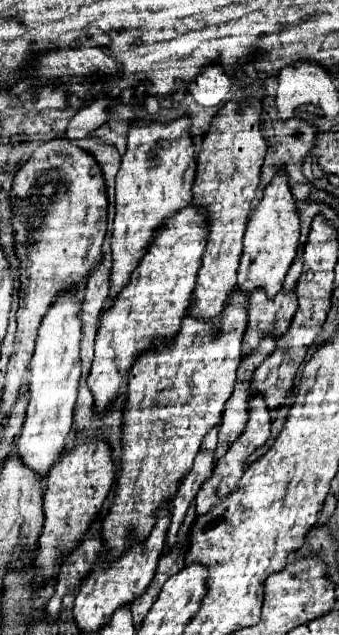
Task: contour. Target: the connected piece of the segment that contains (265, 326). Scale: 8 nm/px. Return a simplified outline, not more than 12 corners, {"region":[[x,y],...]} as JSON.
{"region":[[296,289],[272,299],[252,291],[242,355],[264,335],[282,335],[296,307]]}

